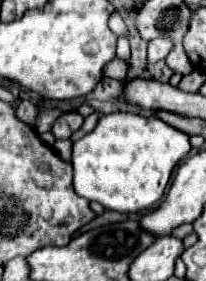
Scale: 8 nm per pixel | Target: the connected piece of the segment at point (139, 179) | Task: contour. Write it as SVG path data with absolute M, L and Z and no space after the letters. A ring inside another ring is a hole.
M110 113L102 115L96 129L86 133L82 139L74 141L72 149L72 167L74 167L74 191L88 199L98 201L106 209L134 213L152 207L164 195L164 189L170 181L172 169L178 161L190 151L190 137L176 127L164 123L158 117L142 117L136 113Z

